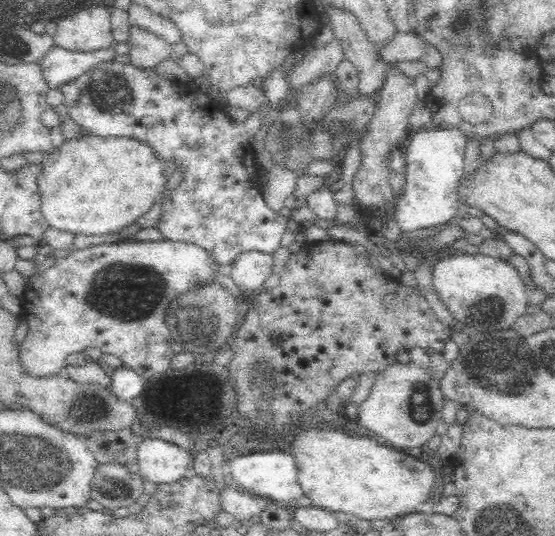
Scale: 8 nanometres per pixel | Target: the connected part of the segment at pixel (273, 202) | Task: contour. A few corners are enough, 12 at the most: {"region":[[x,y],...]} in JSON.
{"region":[[277,164],[262,187],[270,209],[279,212],[295,192],[298,173]]}

